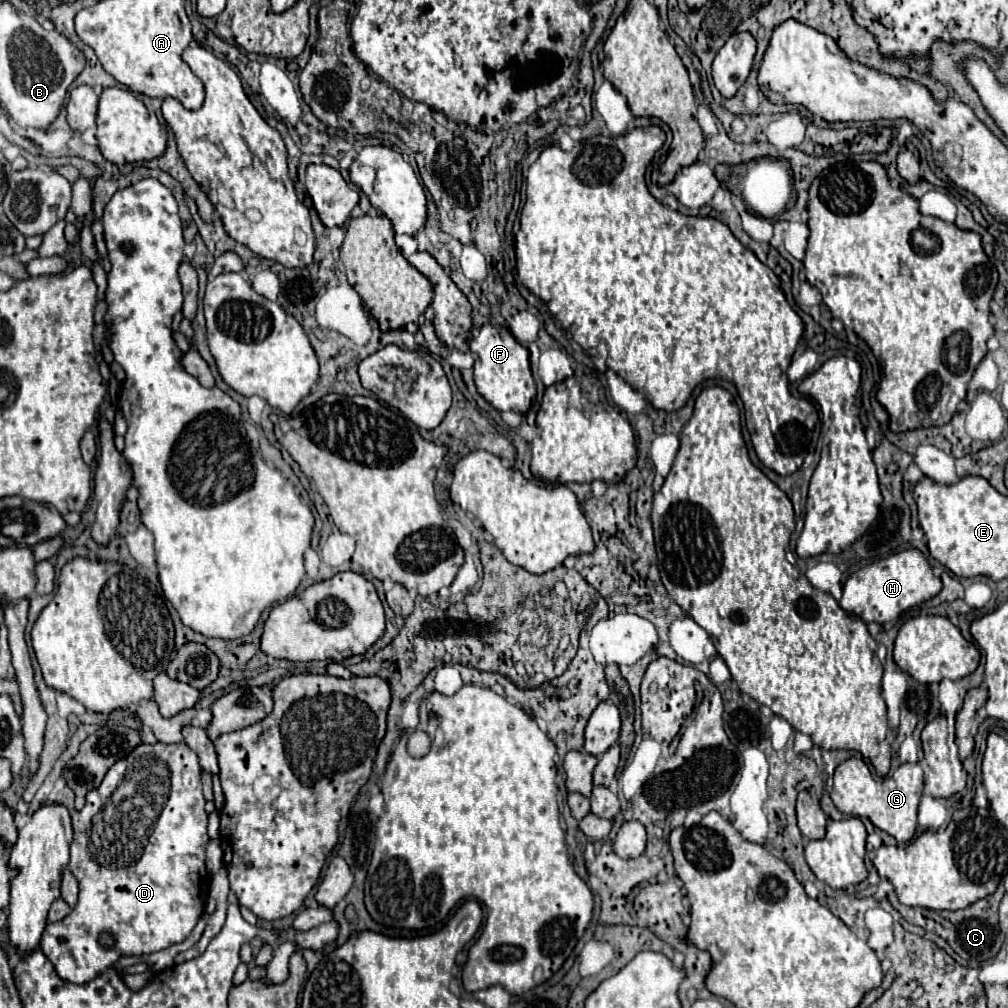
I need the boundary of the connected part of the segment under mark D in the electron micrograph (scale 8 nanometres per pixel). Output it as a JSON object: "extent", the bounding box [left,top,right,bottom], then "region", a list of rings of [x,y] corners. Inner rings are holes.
{"extent":[42,742,210,984],"region":[[[156,742],[156,744],[138,744],[128,756],[124,756],[122,760],[118,760],[104,776],[102,784],[94,790],[90,790],[86,794],[86,804],[82,810],[76,810],[74,808],[74,792],[66,786],[58,792],[56,804],[68,808],[70,812],[70,818],[72,818],[72,830],[74,830],[74,838],[72,838],[72,844],[70,844],[70,862],[68,862],[68,870],[74,874],[76,882],[78,882],[78,904],[76,908],[72,908],[72,912],[60,920],[60,922],[52,922],[46,926],[44,934],[42,934],[42,952],[44,956],[54,964],[54,970],[56,974],[62,978],[62,980],[68,980],[72,984],[86,984],[90,980],[94,980],[98,974],[102,974],[104,970],[108,970],[112,964],[118,962],[120,956],[142,956],[142,954],[152,954],[152,952],[158,952],[158,950],[164,950],[172,944],[178,944],[178,942],[184,942],[190,932],[194,930],[196,922],[200,920],[202,912],[204,912],[204,906],[206,906],[206,898],[208,898],[208,890],[210,890],[210,872],[204,864],[206,860],[206,846],[208,846],[208,832],[206,832],[206,826],[208,826],[208,814],[204,810],[204,796],[202,796],[202,768],[198,764],[198,756],[196,752],[188,746],[188,744],[164,744],[164,742]],[[106,930],[106,932],[112,932],[116,936],[116,946],[106,950],[104,946],[100,946],[98,942],[98,936],[100,932]]]}

